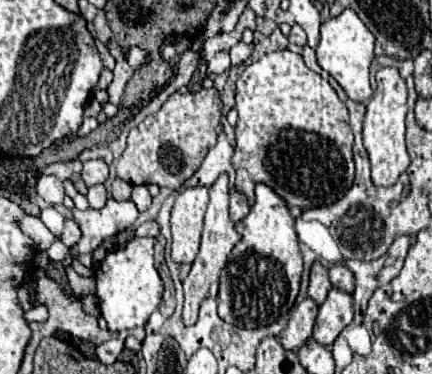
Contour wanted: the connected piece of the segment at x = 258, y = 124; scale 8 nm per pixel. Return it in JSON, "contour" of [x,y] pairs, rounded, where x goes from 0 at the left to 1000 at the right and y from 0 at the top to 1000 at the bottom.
{"contour":[[[674,134],[623,139],[604,160],[576,171],[549,214],[544,289],[553,299],[553,332],[544,337],[544,412],[535,433],[549,460],[544,503],[572,524],[576,545],[586,545],[586,508],[600,487],[637,508],[669,556],[697,561],[775,545],[775,535],[789,535],[803,503],[813,503],[822,444],[813,412],[817,353],[808,348],[808,299],[762,219],[706,176],[697,144]]]}

